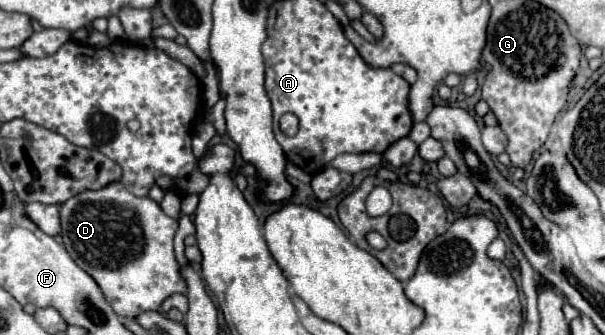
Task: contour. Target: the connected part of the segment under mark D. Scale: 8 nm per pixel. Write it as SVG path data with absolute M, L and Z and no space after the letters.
M123 183L71 197L61 205L61 227L63 247L95 279L117 315L133 319L143 311L159 311L167 297L187 293L173 255L177 219L167 217L153 199L129 193Z

